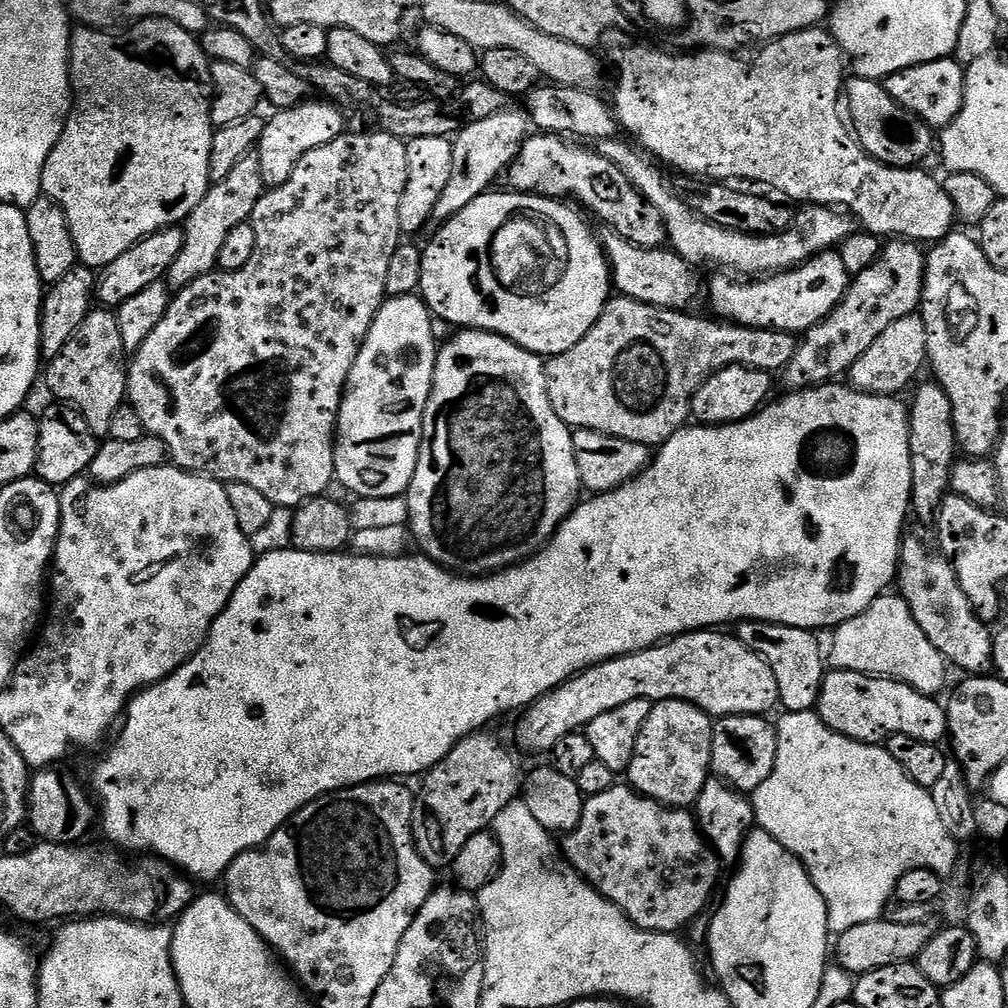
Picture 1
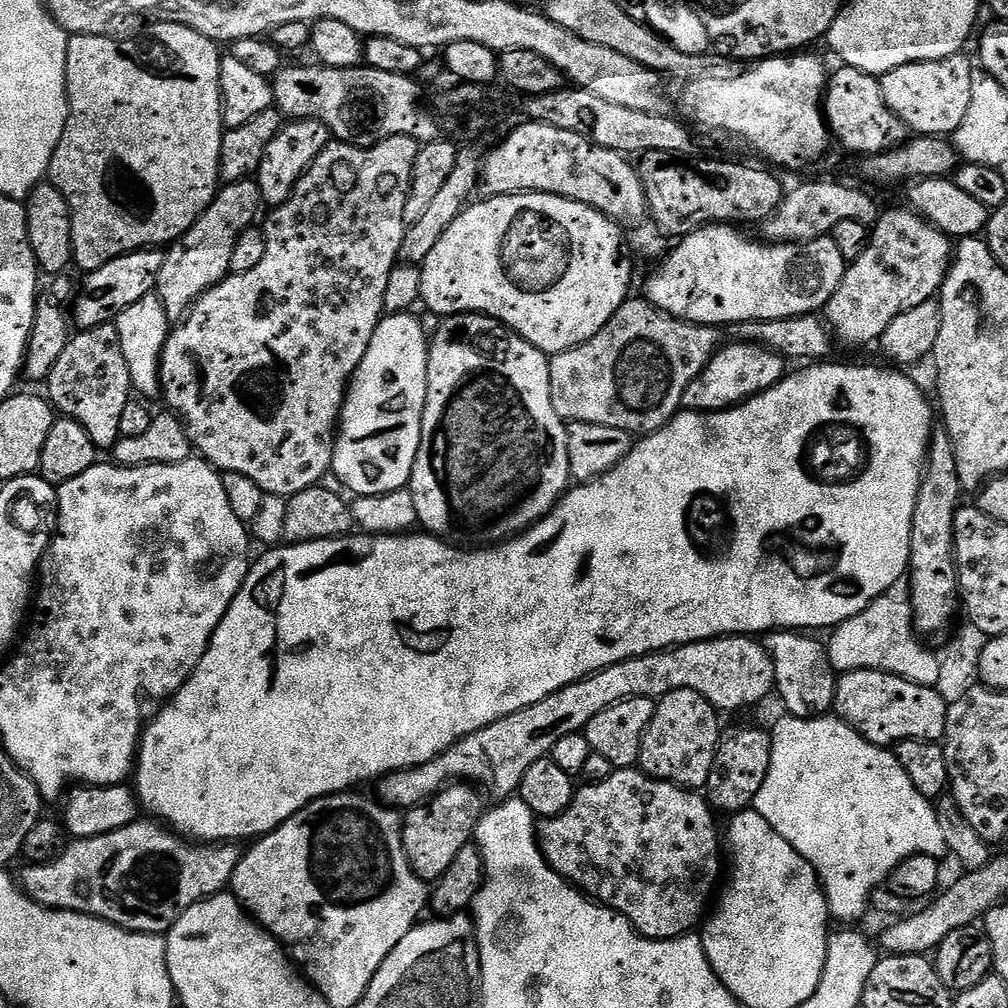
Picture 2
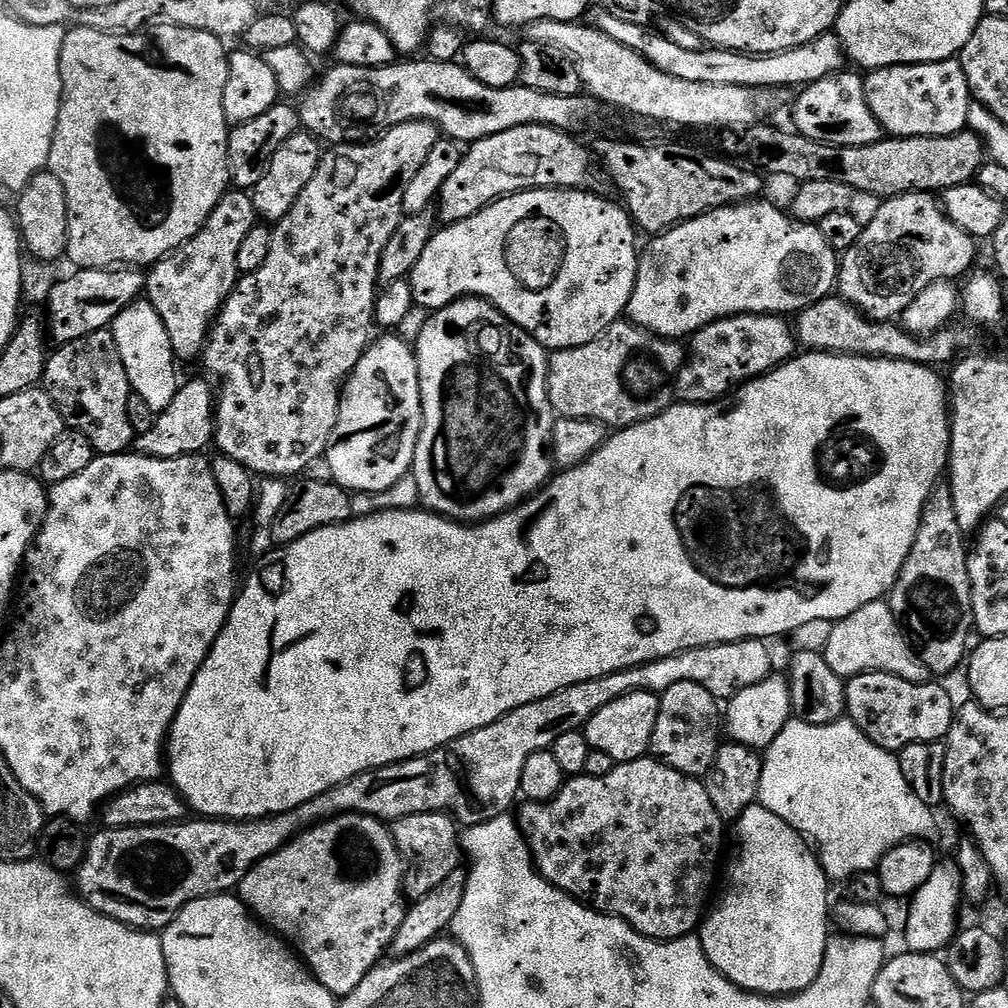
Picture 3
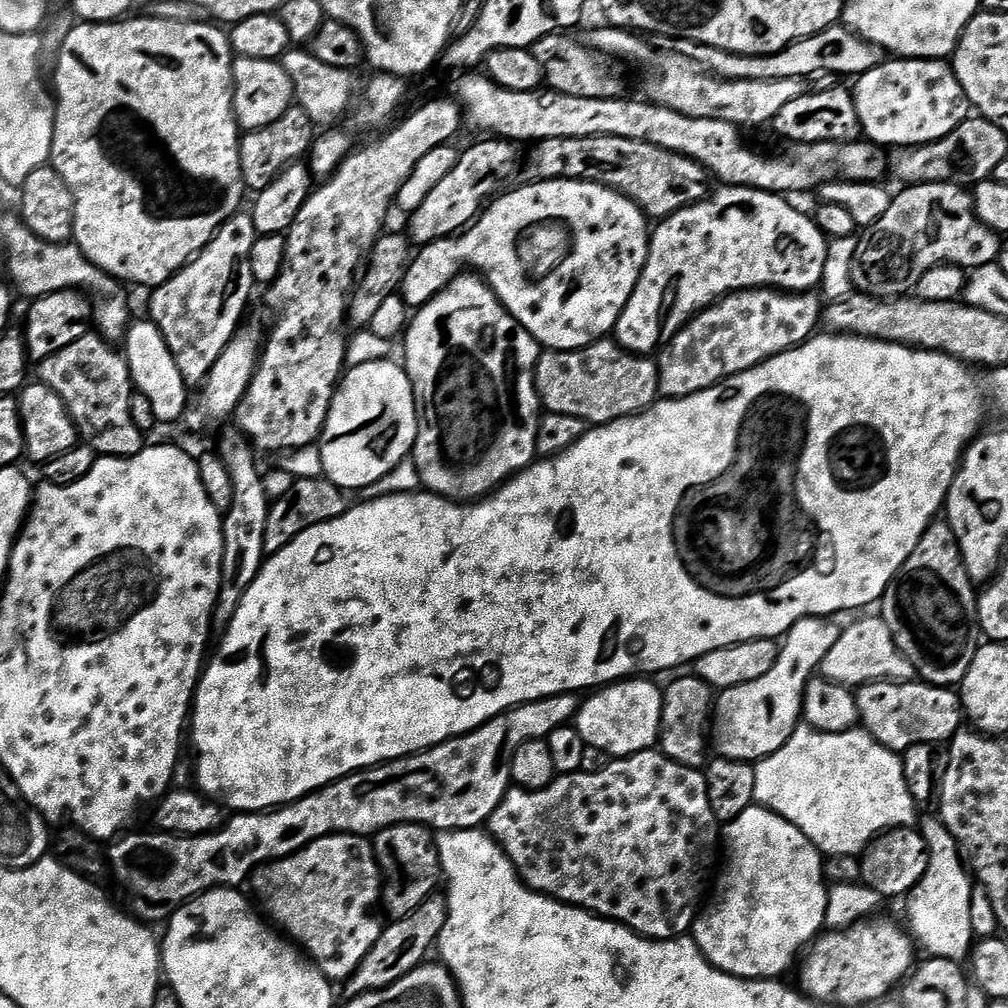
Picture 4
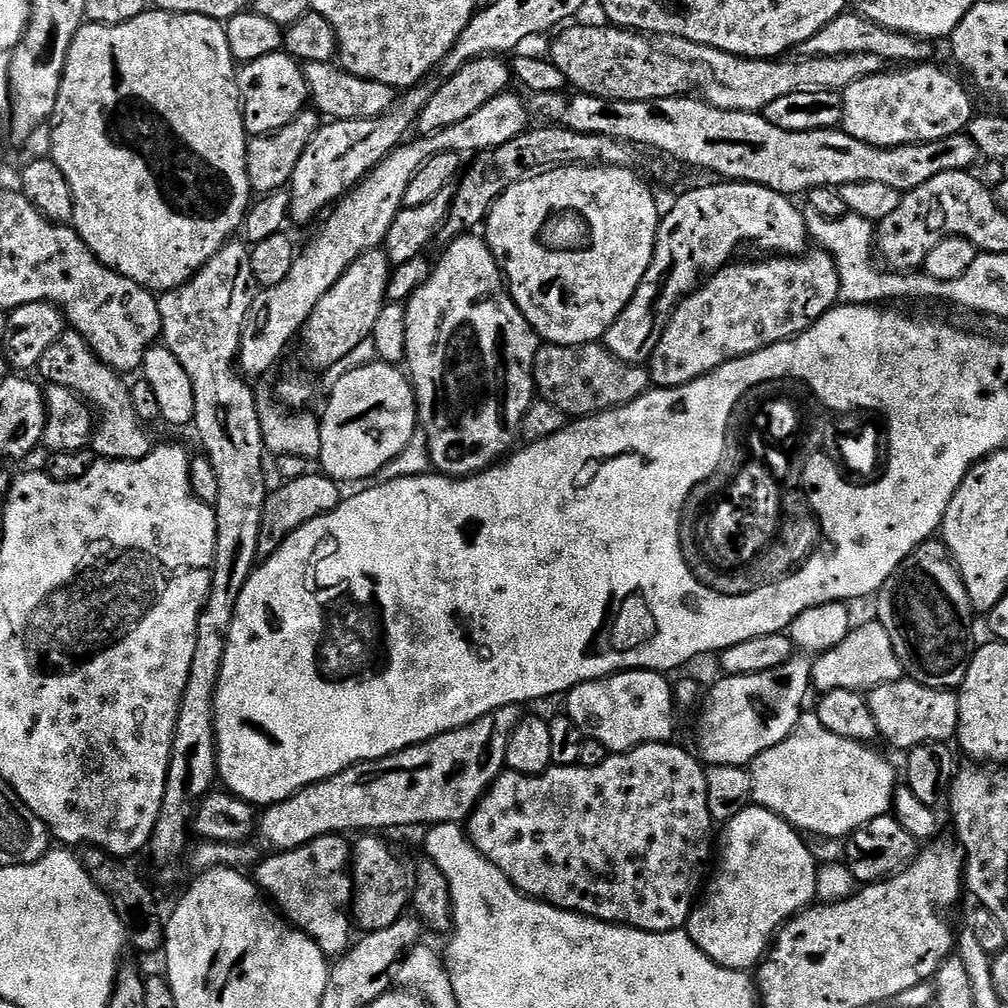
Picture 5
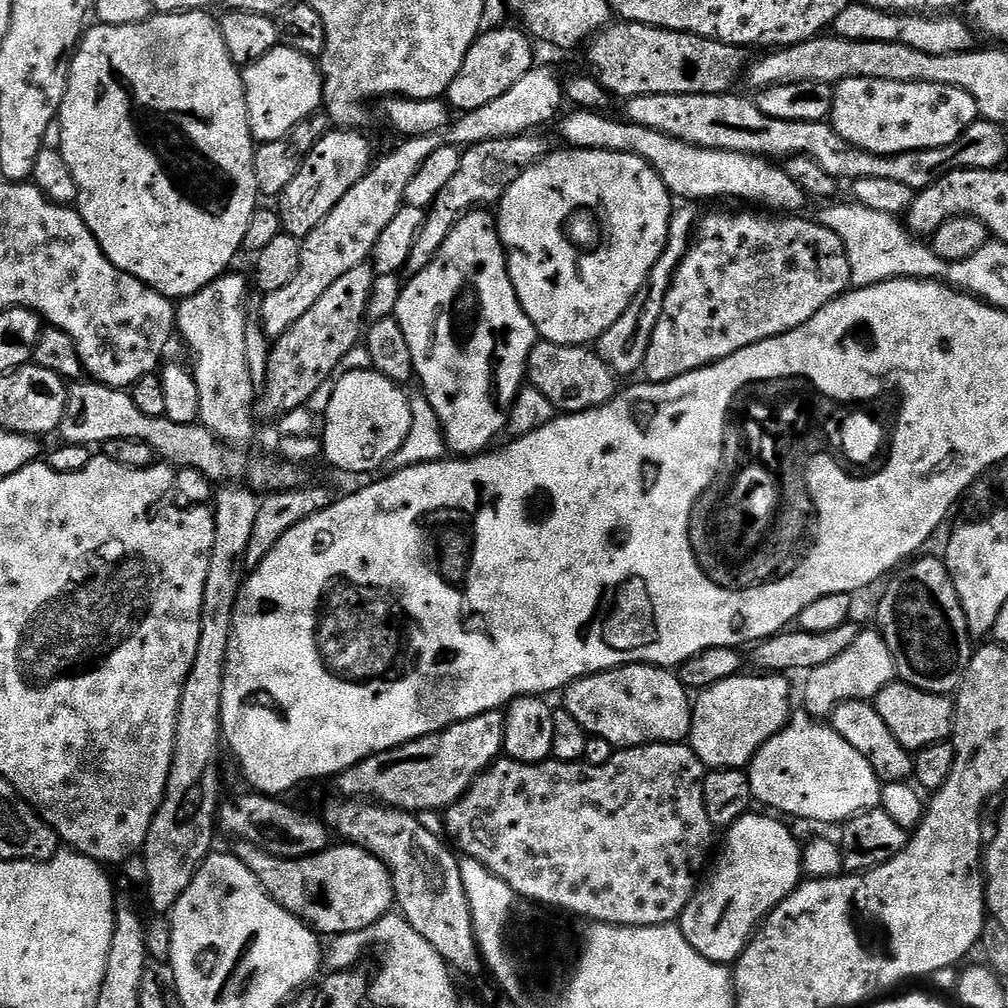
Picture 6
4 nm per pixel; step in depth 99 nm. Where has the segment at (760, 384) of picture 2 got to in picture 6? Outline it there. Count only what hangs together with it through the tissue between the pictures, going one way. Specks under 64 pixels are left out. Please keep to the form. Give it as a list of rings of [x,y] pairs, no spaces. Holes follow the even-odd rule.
[[[748,210],[752,212],[712,212],[708,217],[701,219],[699,221],[698,227],[694,232],[694,239],[691,244],[688,246],[688,252],[682,258],[682,262],[678,267],[676,267],[675,274],[672,275],[672,284],[668,288],[668,293],[666,294],[666,298],[664,299],[664,305],[662,306],[662,314],[658,318],[658,326],[654,326],[654,338],[650,338],[650,350],[646,350],[646,358],[644,359],[644,367],[642,369],[642,376],[647,383],[650,384],[661,384],[662,382],[670,382],[674,378],[678,378],[682,374],[690,374],[694,370],[698,370],[699,368],[704,368],[708,364],[713,364],[714,362],[718,362],[722,358],[726,358],[730,354],[734,354],[738,350],[742,350],[746,346],[754,346],[758,342],[762,342],[763,340],[769,340],[770,338],[774,338],[775,336],[781,336],[782,334],[786,334],[790,330],[794,330],[798,326],[802,326],[806,322],[810,322],[810,318],[814,318],[814,314],[818,314],[818,310],[822,310],[822,306],[826,306],[831,302],[834,298],[838,298],[843,292],[849,291],[852,275],[850,274],[850,262],[846,258],[846,250],[842,246],[842,238],[838,238],[838,234],[834,234],[834,230],[826,230],[826,226],[822,226],[819,222],[819,219],[812,218],[812,220],[803,220],[803,215],[800,214],[792,214],[787,218],[781,218],[776,214],[764,214],[768,216],[759,216],[759,211],[756,210]]]

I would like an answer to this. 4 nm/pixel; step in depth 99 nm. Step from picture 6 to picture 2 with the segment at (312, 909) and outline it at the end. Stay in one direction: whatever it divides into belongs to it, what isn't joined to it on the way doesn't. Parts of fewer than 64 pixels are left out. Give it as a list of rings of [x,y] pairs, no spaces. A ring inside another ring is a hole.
[[[453,782],[441,788],[431,800],[407,809],[402,820],[404,849],[410,866],[421,880],[425,882],[439,880],[446,874],[446,870],[450,870],[458,850],[473,843],[476,824],[486,811],[483,799],[485,800],[485,797],[471,783]]]

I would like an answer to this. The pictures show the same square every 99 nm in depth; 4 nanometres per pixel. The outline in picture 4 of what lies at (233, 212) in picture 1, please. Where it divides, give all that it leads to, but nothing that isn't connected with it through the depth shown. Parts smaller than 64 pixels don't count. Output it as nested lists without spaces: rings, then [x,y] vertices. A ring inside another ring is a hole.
[[[251,211],[233,213],[202,251],[166,282],[151,289],[147,315],[166,338],[166,346],[170,346],[170,354],[174,354],[174,362],[178,362],[178,370],[182,370],[184,383],[189,386],[203,385],[245,319],[244,311],[254,289],[246,265],[257,235]]]

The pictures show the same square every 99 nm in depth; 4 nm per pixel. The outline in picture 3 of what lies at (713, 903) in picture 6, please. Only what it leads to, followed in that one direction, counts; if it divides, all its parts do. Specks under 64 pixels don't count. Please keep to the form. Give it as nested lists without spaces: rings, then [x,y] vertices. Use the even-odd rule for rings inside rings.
[[[757,802],[750,805],[734,822],[734,828],[736,849],[728,864],[728,885],[716,909],[714,904],[698,929],[702,950],[731,984],[737,984],[739,988],[758,996],[790,996],[794,992],[806,990],[822,970],[830,939],[828,876],[820,865],[820,858],[813,845],[763,804]]]

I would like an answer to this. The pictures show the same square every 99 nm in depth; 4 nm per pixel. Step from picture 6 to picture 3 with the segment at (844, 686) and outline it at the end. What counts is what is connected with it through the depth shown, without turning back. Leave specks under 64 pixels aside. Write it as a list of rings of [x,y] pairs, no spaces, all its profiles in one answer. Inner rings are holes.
[[[881,598],[862,606],[862,610],[854,610],[854,614],[835,621],[831,628],[832,633],[822,647],[822,654],[830,670],[841,678],[861,676],[867,672],[885,672],[915,684],[923,684],[929,679],[928,667],[920,661],[917,649],[910,643],[887,599]]]

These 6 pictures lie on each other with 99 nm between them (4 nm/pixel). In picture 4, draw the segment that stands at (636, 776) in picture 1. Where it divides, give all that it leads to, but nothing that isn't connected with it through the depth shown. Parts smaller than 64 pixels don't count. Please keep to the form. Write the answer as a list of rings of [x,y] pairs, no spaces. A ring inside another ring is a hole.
[[[695,674],[680,676],[662,688],[662,722],[660,723],[659,751],[669,760],[687,768],[703,769],[704,751],[710,748],[710,717],[714,712],[714,692],[708,683]]]

